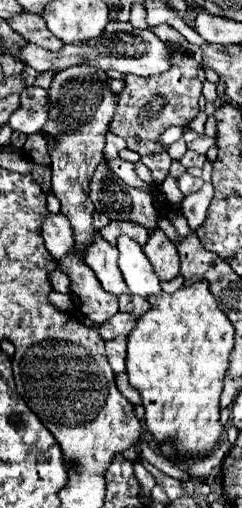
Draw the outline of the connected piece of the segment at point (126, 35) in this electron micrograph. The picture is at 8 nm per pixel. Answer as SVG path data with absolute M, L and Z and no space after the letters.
M108 22L104 32L96 40L88 40L80 46L64 44L62 50L58 50L58 52L44 50L36 44L26 44L20 48L16 58L22 64L34 68L36 72L44 72L44 70L62 72L70 66L88 64L88 66L94 66L98 70L118 70L122 74L136 74L136 76L154 76L154 74L166 72L166 68L170 64L170 52L166 52L164 42L160 42L158 36L154 32L148 32L148 30L138 36L138 30L132 28L130 22Z

